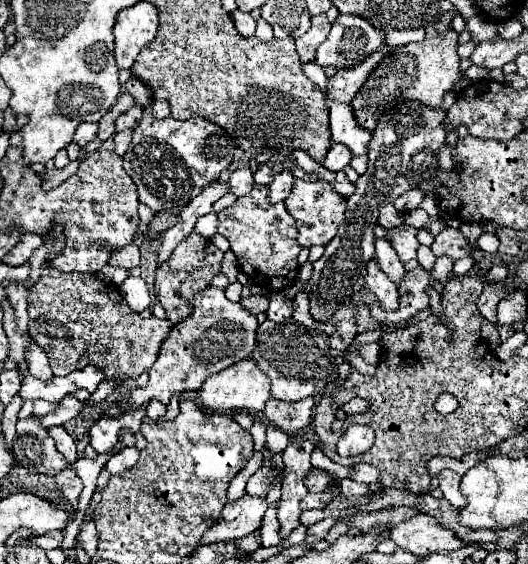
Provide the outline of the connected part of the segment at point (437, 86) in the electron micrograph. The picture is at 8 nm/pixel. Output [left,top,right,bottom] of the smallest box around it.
[350,23,460,131]

